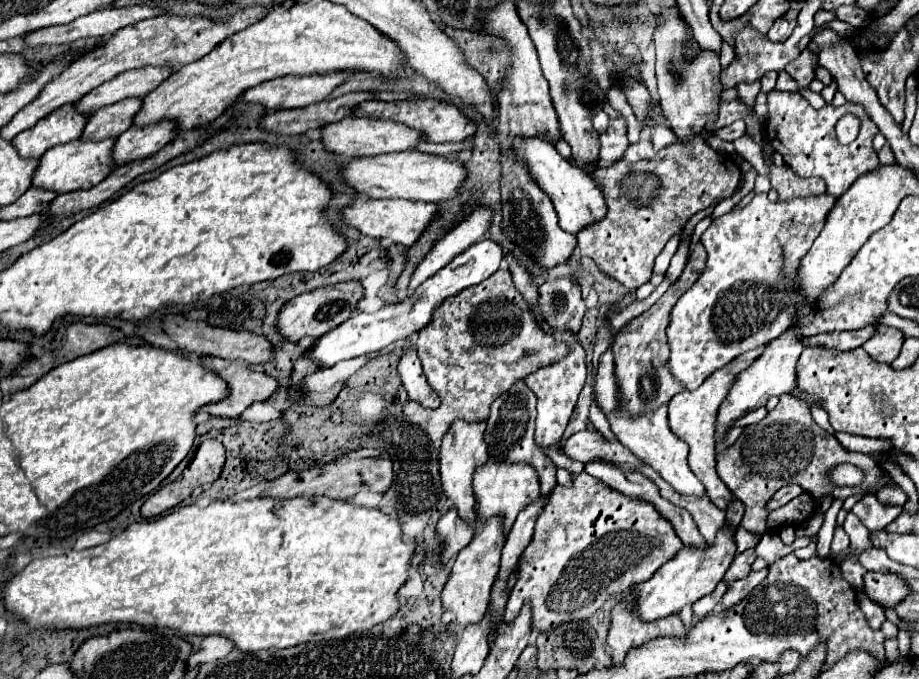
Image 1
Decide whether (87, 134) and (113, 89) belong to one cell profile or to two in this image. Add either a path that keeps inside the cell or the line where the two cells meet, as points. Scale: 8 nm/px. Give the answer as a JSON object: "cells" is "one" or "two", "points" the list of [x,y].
{"cells":"two","points":[[88,115],[104,106],[120,102],[124,98],[136,97],[141,99]]}

